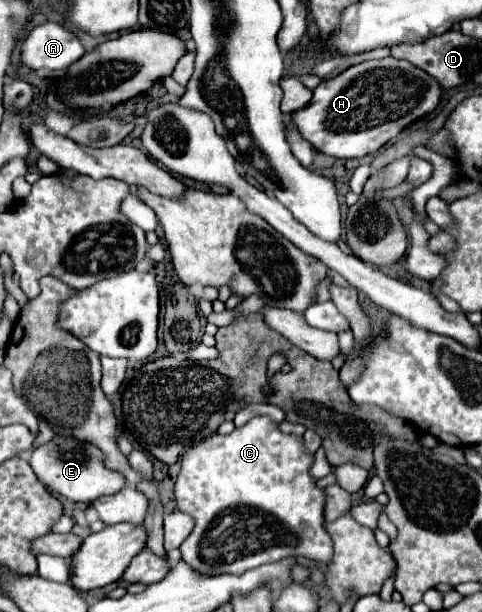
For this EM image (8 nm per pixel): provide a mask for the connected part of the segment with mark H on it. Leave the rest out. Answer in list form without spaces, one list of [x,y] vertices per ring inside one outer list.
[[[394,57],[364,61],[332,79],[324,79],[314,89],[310,103],[292,113],[292,125],[314,151],[336,159],[364,157],[378,151],[410,123],[432,113],[440,95],[440,85],[408,61],[396,61]]]

